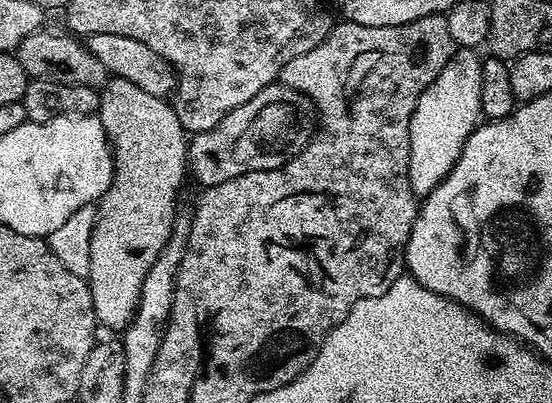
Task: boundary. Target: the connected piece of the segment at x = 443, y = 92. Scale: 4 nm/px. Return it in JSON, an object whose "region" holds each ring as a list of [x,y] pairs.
{"region":[[[459,50],[451,57],[451,61],[433,78],[433,82],[417,98],[417,106],[413,110],[413,118],[409,122],[409,182],[416,197],[426,197],[453,170],[458,162],[465,142],[471,137],[481,120],[481,66],[483,60],[475,57],[471,50]]]}

